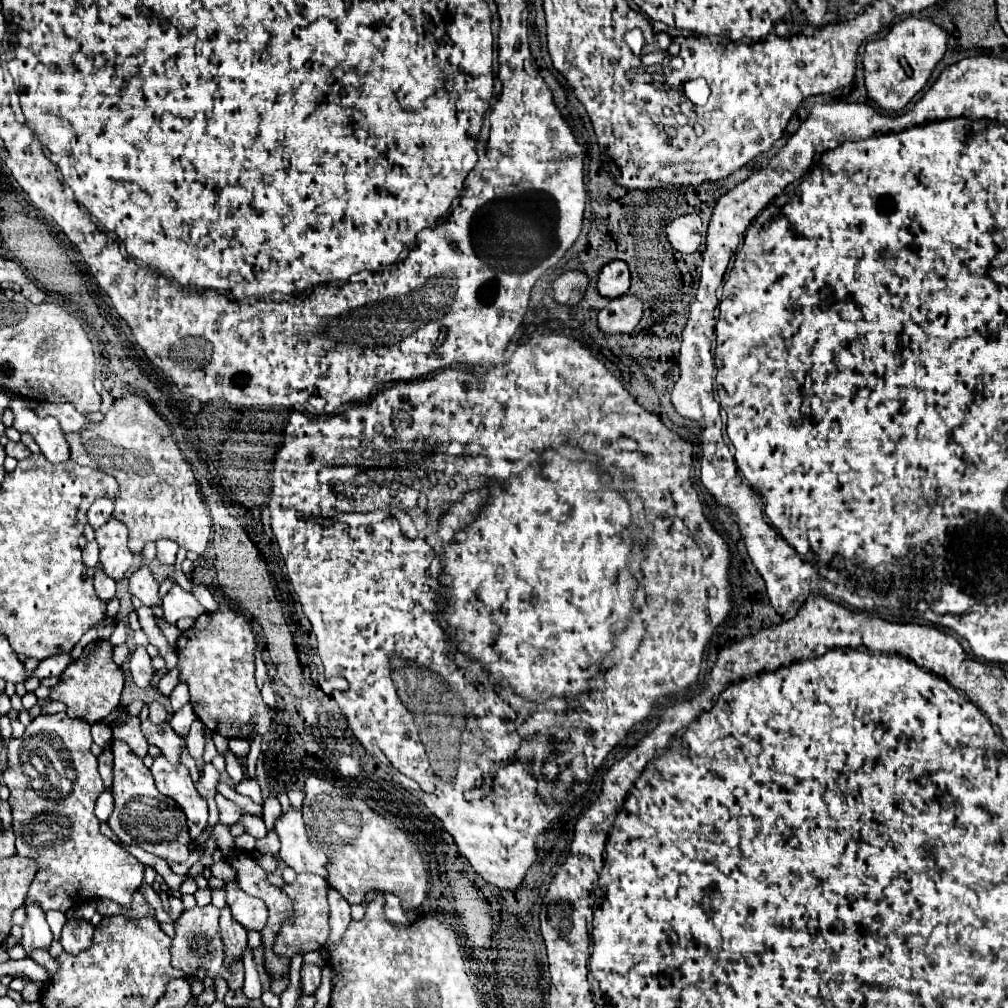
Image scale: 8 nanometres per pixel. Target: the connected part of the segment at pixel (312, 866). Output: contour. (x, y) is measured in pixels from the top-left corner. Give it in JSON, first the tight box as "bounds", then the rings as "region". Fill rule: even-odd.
{"bounds":[274,806,328,876],"region":[[[290,806],[278,820],[274,830],[280,836],[280,858],[294,868],[296,872],[314,872],[320,876],[326,874],[326,864],[328,858],[322,850],[314,848],[308,834],[306,834],[306,824],[302,820],[302,814]]]}

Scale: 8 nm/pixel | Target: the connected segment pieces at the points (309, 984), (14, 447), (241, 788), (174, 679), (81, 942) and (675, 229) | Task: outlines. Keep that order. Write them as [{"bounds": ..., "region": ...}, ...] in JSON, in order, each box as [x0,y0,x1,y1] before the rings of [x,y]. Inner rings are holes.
[{"bounds":[302,964,320,994],"region":[[[302,964],[302,992],[314,994],[320,986],[320,968],[314,964]]]},{"bounds":[6,442,32,460],"region":[[[8,442],[8,444],[6,444],[6,454],[12,456],[12,458],[16,458],[16,460],[24,460],[24,458],[28,458],[32,452],[30,452],[22,442]]]},{"bounds":[234,779,262,805],"region":[[[244,779],[242,782],[234,787],[235,791],[250,797],[254,803],[262,805],[261,789],[258,783],[255,783],[257,782],[256,779]]]},{"bounds":[157,666,179,696],"region":[[[176,666],[174,669],[165,674],[159,681],[157,688],[159,691],[169,696],[179,681],[179,669]]]},{"bounds":[60,918,94,954],"region":[[[70,918],[62,928],[60,944],[64,946],[66,952],[78,954],[92,944],[92,932],[94,932],[92,922],[80,920],[80,918]]]},{"bounds":[666,214,704,254],"region":[[[686,214],[686,216],[674,218],[666,226],[666,236],[668,236],[674,250],[684,252],[684,254],[696,252],[704,240],[704,228],[702,228],[700,216]]]}]

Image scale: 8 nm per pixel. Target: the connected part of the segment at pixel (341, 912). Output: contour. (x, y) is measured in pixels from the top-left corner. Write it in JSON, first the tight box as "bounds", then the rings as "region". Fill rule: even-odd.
{"bounds":[328,888,352,946],"region":[[[328,888],[328,902],[330,902],[330,936],[328,936],[330,946],[340,942],[352,918],[350,918],[350,904],[338,894],[338,890]]]}

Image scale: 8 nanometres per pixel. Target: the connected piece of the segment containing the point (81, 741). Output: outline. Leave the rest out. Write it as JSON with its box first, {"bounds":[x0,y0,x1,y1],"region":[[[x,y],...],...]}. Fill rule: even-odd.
{"bounds":[2,712,144,912],"region":[[[66,712],[36,716],[24,736],[8,744],[8,768],[2,772],[2,782],[10,790],[16,852],[38,862],[28,900],[38,902],[42,910],[66,912],[92,898],[110,898],[128,908],[134,890],[144,880],[144,864],[100,832],[94,802],[104,784],[90,746],[90,724],[84,718],[72,720]]]}

